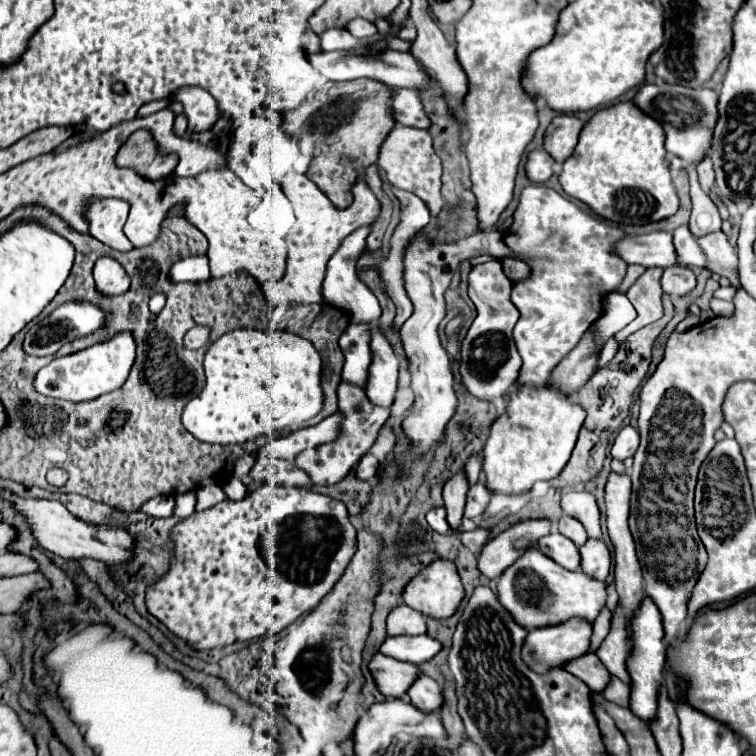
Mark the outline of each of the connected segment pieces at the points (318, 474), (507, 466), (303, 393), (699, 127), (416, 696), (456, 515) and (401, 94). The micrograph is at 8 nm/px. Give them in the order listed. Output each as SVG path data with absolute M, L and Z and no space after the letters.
M354 385L338 387L338 405L340 405L340 411L344 413L344 425L342 425L340 437L336 441L320 445L316 449L306 449L294 459L294 463L312 477L314 485L338 483L360 461L360 457L368 453L368 449L374 445L374 441L378 437L380 427L384 425L384 421L390 415L390 409L382 409L382 407L370 403L370 399L366 397L366 391L354 389Z
M522 385L522 389L516 387L512 393L506 411L492 423L490 437L484 445L484 471L486 471L486 485L492 493L504 493L504 495L520 495L532 489L536 481L548 481L554 479L564 465L570 459L570 453L576 445L578 431L584 423L586 409L582 409L580 403L572 401L570 395L562 393L554 385L542 385L542 389L530 389L530 385Z
M236 329L214 341L204 357L206 385L198 397L194 397L182 413L184 427L200 441L206 443L244 443L258 435L272 431L292 431L314 415L320 413L324 393L320 387L322 360L312 343L302 343L302 337L288 331L260 331L260 329Z
M658 83L658 85L642 85L638 95L634 97L634 103L660 121L660 125L666 131L666 149L668 153L688 161L688 163L702 163L704 157L710 153L712 145L712 133L714 125L718 121L718 93L708 87L690 89L682 85L670 85L670 83Z
M418 675L414 685L408 689L410 701L424 711L438 711L442 707L442 689L428 675Z
M464 471L450 477L444 485L444 507L448 511L448 525L452 527L454 533L458 533L458 527L464 517L466 491L468 491L468 481L464 477Z
M392 89L390 115L394 117L396 123L402 123L406 127L418 127L418 129L430 127L430 119L424 113L416 89Z

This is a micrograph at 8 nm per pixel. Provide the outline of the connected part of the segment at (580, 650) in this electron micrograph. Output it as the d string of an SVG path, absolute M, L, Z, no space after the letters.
M562 621L562 625L546 625L542 629L532 629L524 641L522 659L536 673L546 673L550 667L562 667L570 659L588 653L590 637L592 625L586 625L586 621Z

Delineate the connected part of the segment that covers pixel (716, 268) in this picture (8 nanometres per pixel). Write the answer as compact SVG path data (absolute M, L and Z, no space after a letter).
M722 231L718 233L708 233L706 237L698 237L696 239L700 249L706 253L706 269L710 273L728 277L732 287L738 289L740 287L740 279L738 279L738 257L734 253L734 247L728 243L726 235Z

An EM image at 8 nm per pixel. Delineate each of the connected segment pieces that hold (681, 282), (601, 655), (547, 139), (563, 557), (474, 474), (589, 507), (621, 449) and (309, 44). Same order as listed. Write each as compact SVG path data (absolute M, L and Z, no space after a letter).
M676 265L664 269L662 275L662 289L668 295L686 295L696 287L696 277L688 267Z
M616 605L614 615L610 619L610 633L596 649L598 659L606 665L606 669L620 677L626 685L630 685L630 677L626 671L626 657L628 657L628 633L626 633L626 613L622 613L622 605Z
M556 115L544 133L544 149L558 161L564 163L576 147L582 121L574 115Z
M552 531L546 537L542 537L542 541L538 541L538 547L540 547L540 551L546 557L550 557L552 561L556 561L564 569L576 571L578 565L580 565L578 547L568 537L560 535L558 531Z
M473 455L465 465L466 476L469 482L477 482L479 480L478 474L481 470L481 465L477 459L477 456Z
M578 491L566 493L562 497L562 509L566 511L566 515L582 521L582 525L584 525L590 539L600 539L602 537L600 511L598 511L594 495L586 493L586 491L582 491L582 493L578 493Z
M626 425L626 427L618 433L618 437L616 437L614 445L612 445L612 457L616 457L616 459L632 457L634 451L636 451L636 447L638 447L638 443L640 443L638 431L636 431L634 427Z
M308 29L302 39L304 39L306 51L310 51L310 53L320 53L320 51L322 51L322 49L320 49L320 37L318 37L312 29Z

